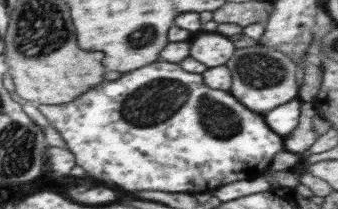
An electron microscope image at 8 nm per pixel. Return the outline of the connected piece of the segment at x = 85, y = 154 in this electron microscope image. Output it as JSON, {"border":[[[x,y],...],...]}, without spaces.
{"border":[[[157,60],[144,68],[124,73],[118,80],[108,81],[105,79],[103,83],[97,84],[69,103],[61,105],[37,104],[37,106],[39,112],[47,119],[48,124],[55,128],[67,142],[71,153],[77,159],[77,165],[83,167],[87,171],[87,175],[91,175],[95,179],[103,179],[107,183],[115,183],[115,185],[129,189],[129,191],[137,191],[137,189],[141,191],[143,189],[143,191],[169,191],[169,193],[181,193],[181,191],[183,193],[205,193],[205,191],[215,189],[217,183],[221,187],[225,183],[233,183],[233,181],[251,179],[251,177],[261,175],[265,169],[269,169],[275,153],[283,151],[283,139],[267,127],[267,123],[261,115],[249,111],[248,106],[245,106],[231,91],[213,89],[212,86],[205,83],[202,74],[189,72],[178,63]]]}

